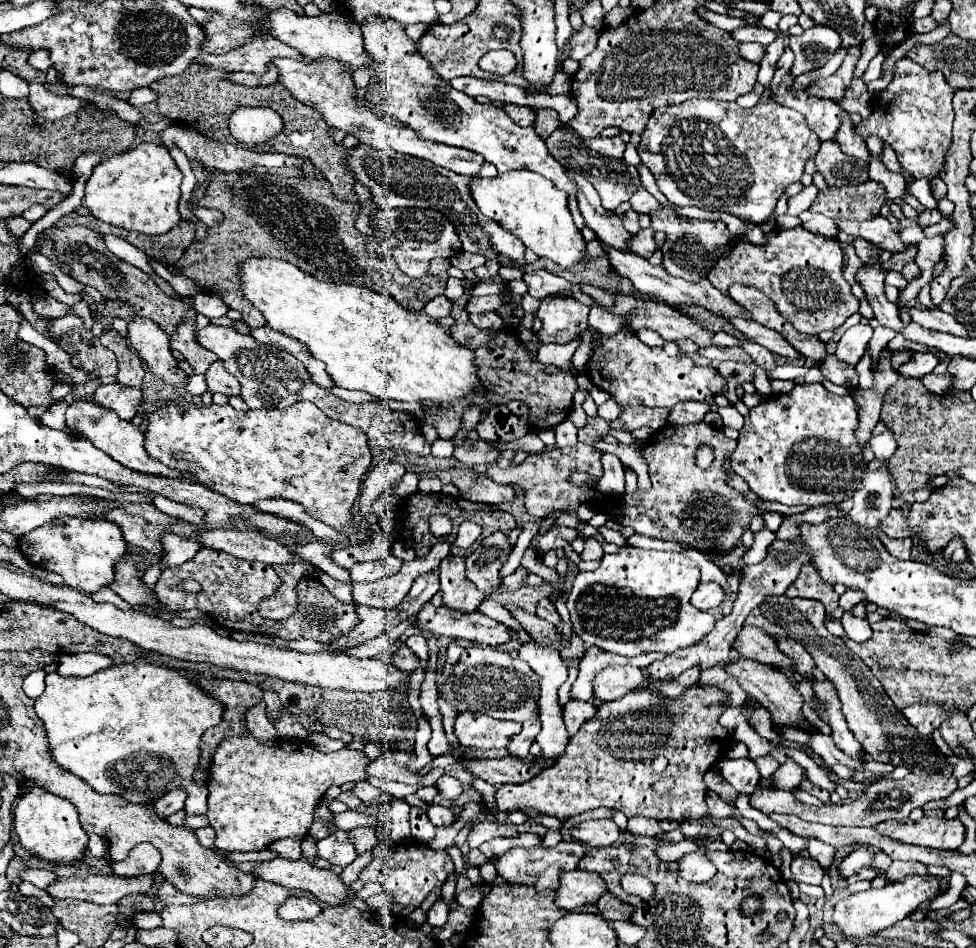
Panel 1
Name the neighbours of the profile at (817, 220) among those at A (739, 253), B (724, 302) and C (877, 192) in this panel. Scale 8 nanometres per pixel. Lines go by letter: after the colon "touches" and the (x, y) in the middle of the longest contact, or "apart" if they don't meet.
A: touches (817, 233)
B: apart
C: touches (820, 213)

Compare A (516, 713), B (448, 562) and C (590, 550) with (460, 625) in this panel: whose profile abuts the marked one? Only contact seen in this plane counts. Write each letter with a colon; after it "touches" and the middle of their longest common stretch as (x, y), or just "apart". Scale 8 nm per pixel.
A: touches (489, 645)
B: touches (458, 610)
C: apart

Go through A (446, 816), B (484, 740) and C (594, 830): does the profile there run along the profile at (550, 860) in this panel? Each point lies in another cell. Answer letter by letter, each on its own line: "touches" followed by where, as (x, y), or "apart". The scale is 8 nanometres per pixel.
A: apart
B: apart
C: touches (580, 842)

